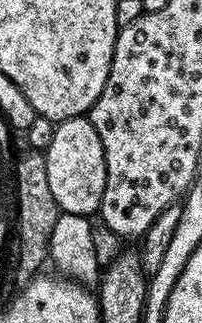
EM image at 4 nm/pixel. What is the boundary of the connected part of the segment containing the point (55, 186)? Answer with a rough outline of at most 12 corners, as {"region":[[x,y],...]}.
{"region":[[91,118],[57,123],[44,152],[66,215],[95,216],[106,157]]}

